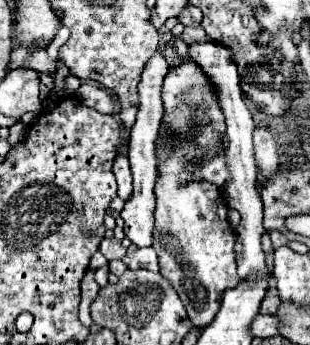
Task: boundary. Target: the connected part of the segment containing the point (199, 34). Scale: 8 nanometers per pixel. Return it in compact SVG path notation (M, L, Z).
M201 26L185 28L182 33L183 41L189 46L191 43L197 41L206 41L207 36L204 29Z

